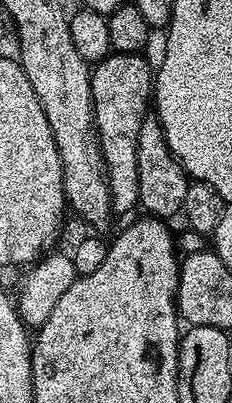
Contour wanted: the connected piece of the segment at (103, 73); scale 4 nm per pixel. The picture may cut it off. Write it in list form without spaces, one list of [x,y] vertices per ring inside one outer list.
[[[111,52],[103,61],[95,62],[91,70],[93,115],[97,139],[100,141],[101,155],[107,173],[107,200],[112,202],[113,210],[136,209],[138,195],[138,130],[141,129],[145,117],[150,113],[150,102],[154,97],[154,69],[148,66],[147,56],[139,53]]]

